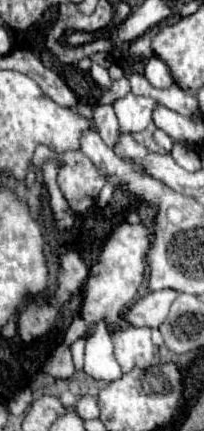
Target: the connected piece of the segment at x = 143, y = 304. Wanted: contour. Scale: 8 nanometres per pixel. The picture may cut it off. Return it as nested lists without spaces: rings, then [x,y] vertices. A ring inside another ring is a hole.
[[[161,289],[147,293],[129,309],[129,321],[135,327],[159,327],[167,315],[169,307],[179,293],[173,289]]]

